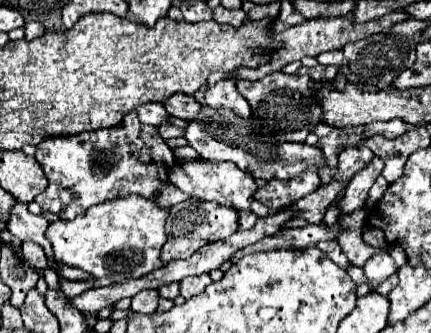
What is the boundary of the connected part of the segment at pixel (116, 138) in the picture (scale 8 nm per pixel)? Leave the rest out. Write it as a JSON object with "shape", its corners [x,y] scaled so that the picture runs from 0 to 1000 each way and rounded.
{"shape":[[[313,336],[290,342],[276,378],[104,414],[86,438],[81,474],[114,541],[114,559],[81,595],[81,607],[95,613],[100,637],[123,637],[146,661],[193,643],[206,619],[299,583],[350,595],[378,625],[397,625],[439,595],[387,547],[387,498],[401,498],[406,486],[401,456],[378,426],[364,384],[327,372]]]}

